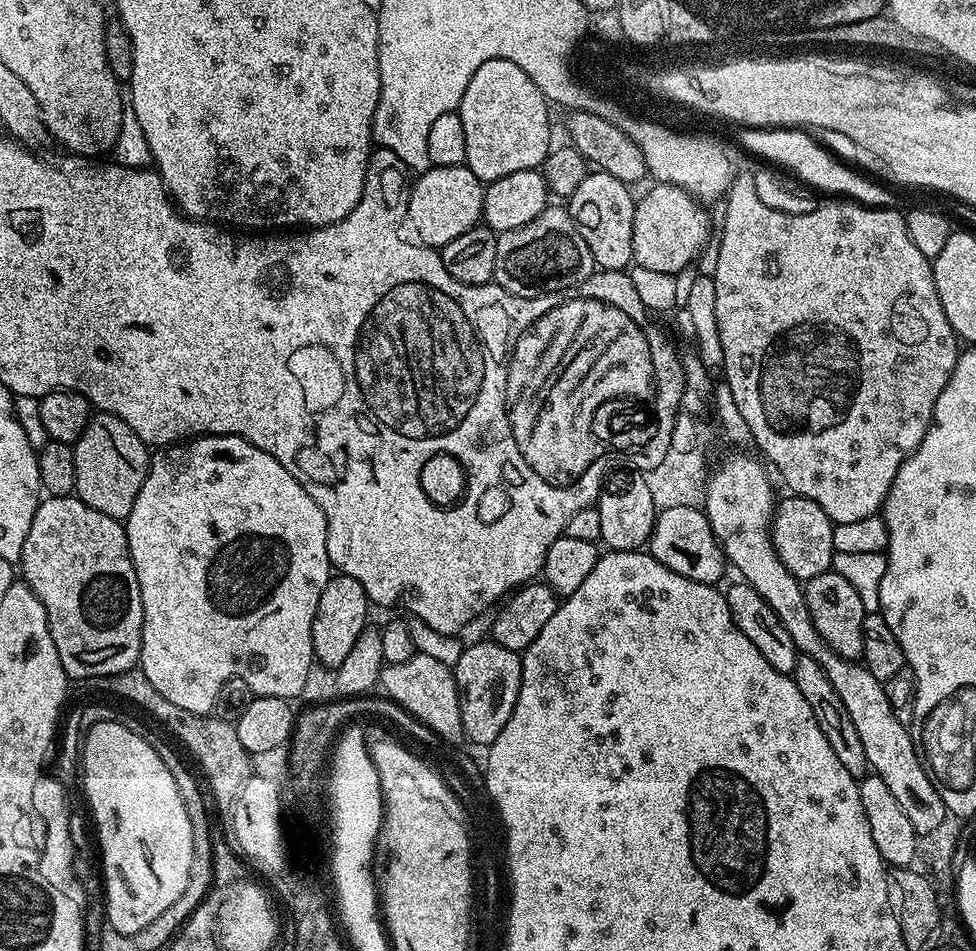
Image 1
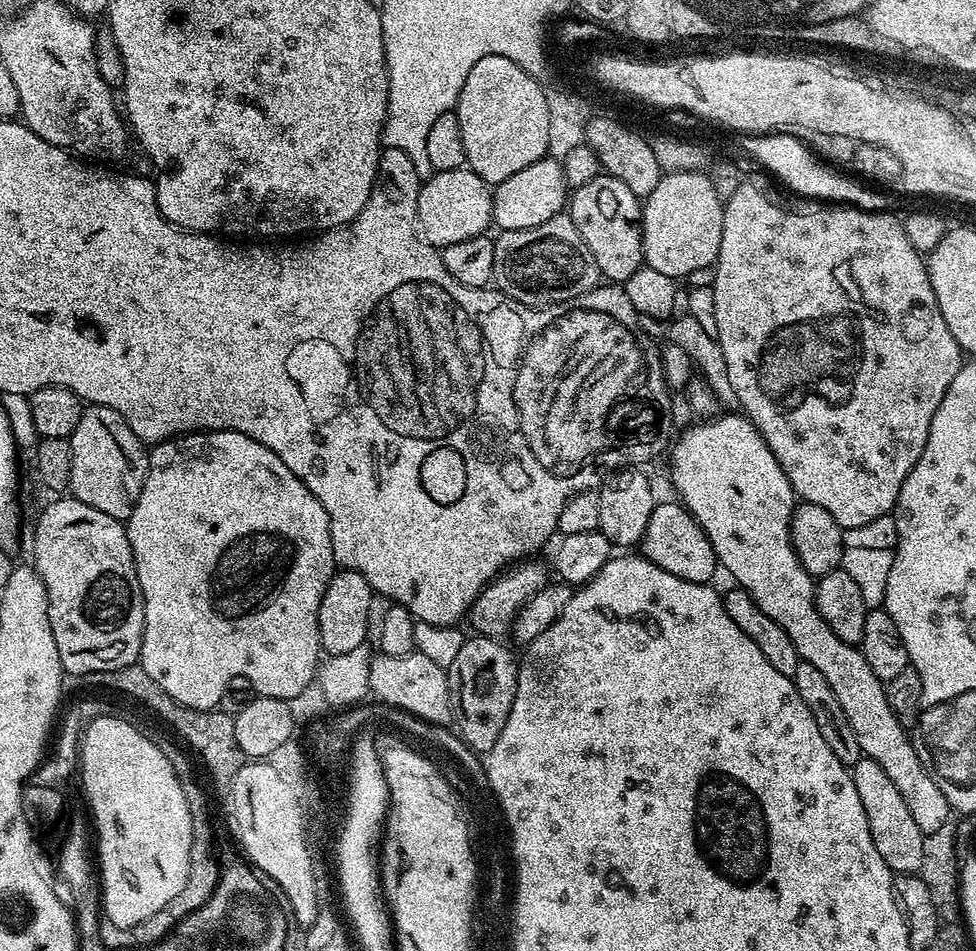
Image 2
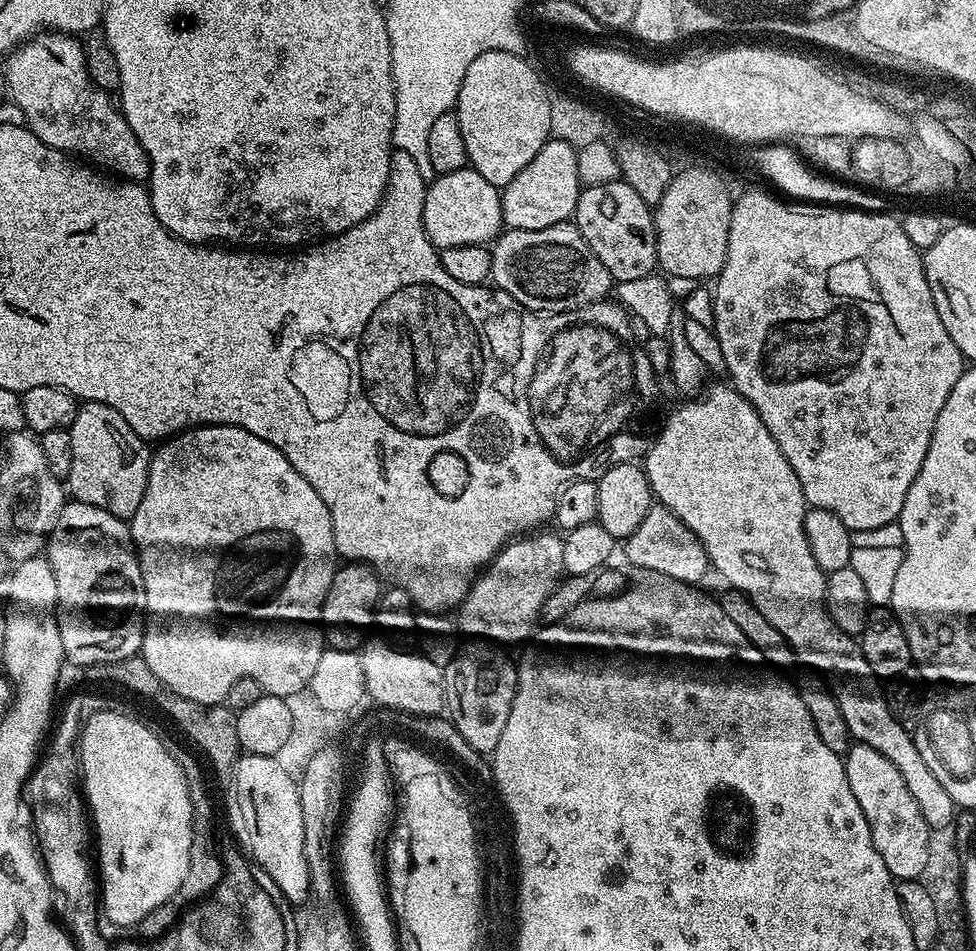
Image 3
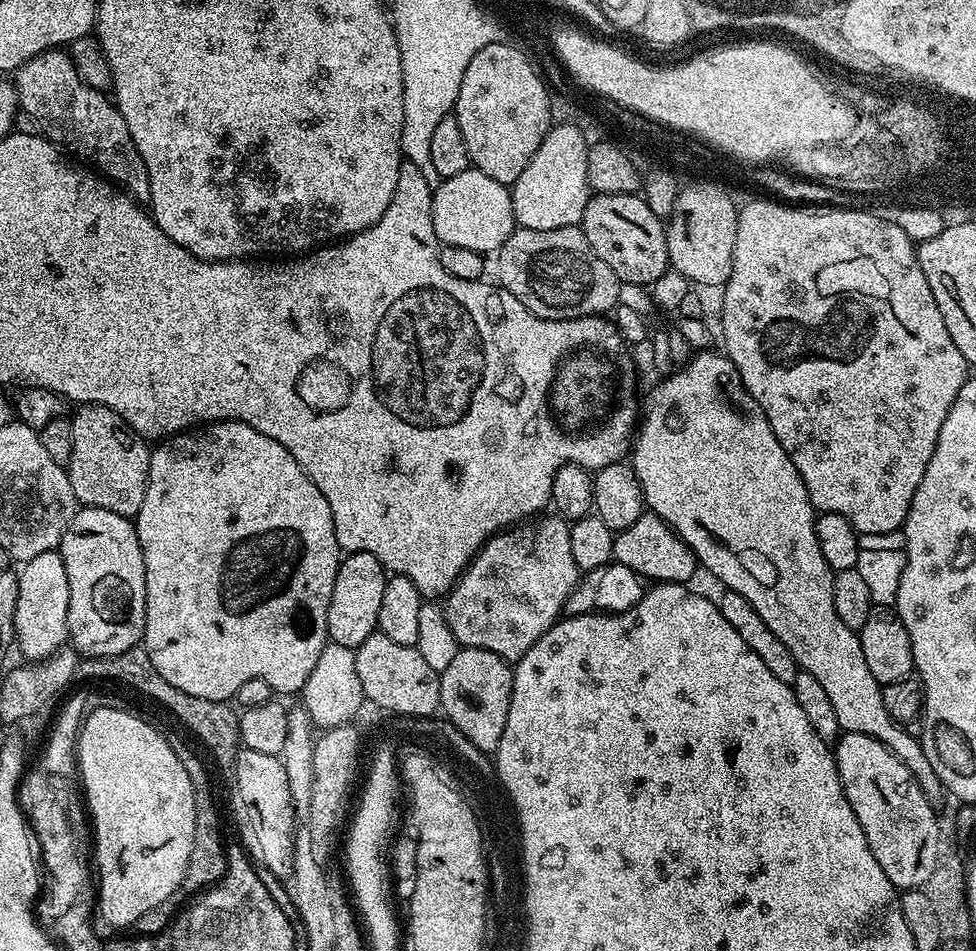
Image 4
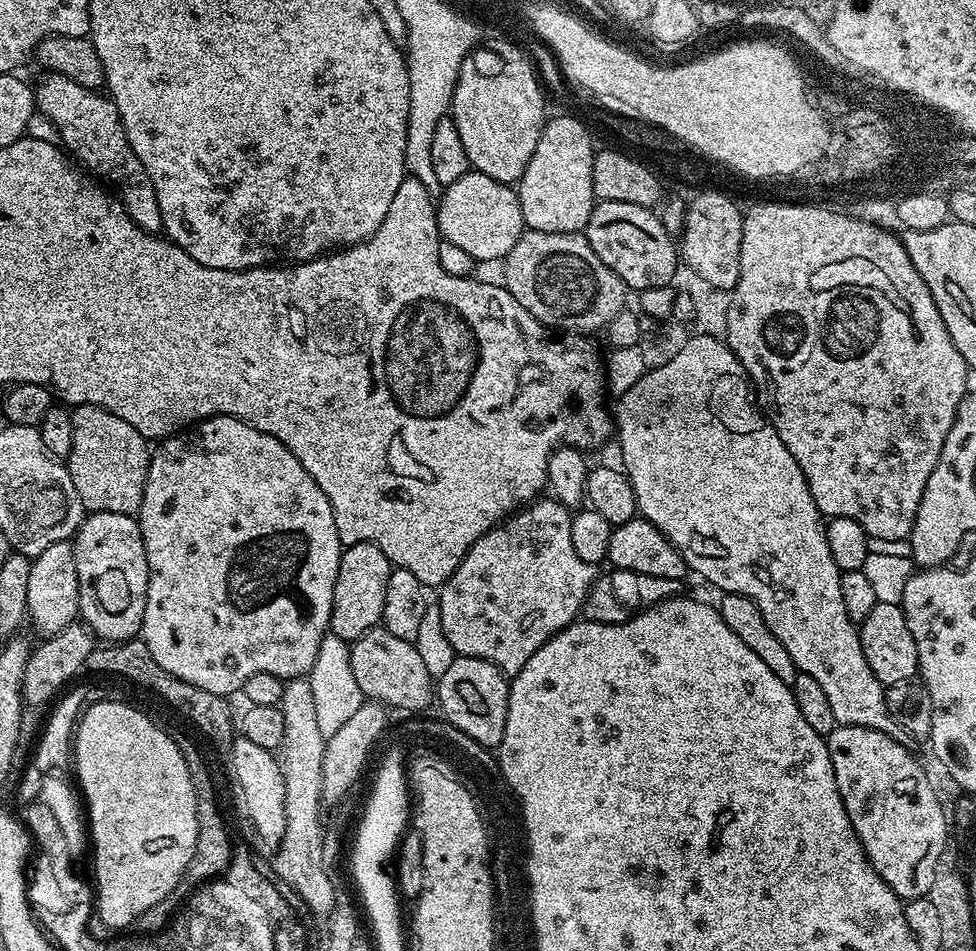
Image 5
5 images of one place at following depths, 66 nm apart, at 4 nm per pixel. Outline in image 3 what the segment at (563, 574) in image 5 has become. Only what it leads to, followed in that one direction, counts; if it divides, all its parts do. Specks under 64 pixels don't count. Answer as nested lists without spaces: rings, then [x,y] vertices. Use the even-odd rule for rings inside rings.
[[[536,530],[505,544],[473,580],[454,616],[463,635],[465,632],[472,636],[468,638],[475,638],[480,642],[508,646],[504,644],[523,645],[537,631],[536,619],[541,619],[544,603],[556,589],[564,572],[563,539],[555,531],[544,531],[548,530]]]

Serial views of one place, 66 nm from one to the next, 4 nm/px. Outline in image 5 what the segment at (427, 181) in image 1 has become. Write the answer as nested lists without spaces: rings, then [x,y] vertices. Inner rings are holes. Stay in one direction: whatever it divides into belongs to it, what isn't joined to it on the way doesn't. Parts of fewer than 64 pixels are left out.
[[[475,170],[462,174],[458,182],[447,185],[441,191],[436,221],[441,237],[454,242],[454,246],[461,250],[466,250],[466,254],[470,254],[476,262],[503,261],[510,250],[514,250],[514,242],[518,242],[520,235],[526,231],[517,189],[499,184],[494,178]]]

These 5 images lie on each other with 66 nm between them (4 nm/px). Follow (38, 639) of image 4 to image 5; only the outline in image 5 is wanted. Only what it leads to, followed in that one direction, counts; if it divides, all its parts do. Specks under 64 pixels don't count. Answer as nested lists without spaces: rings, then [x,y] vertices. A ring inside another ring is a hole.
[[[69,541],[54,542],[54,546],[46,546],[42,554],[38,554],[32,560],[30,566],[30,583],[26,586],[26,602],[28,603],[27,619],[41,633],[41,637],[47,638],[58,634],[66,625],[77,619],[80,611],[80,591],[78,590],[78,570],[74,566],[74,550]]]

